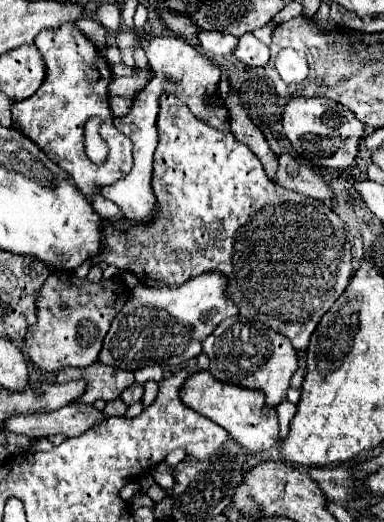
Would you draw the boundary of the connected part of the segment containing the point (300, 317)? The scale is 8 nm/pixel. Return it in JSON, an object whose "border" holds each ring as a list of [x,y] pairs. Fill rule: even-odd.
{"border":[[[163,94],[159,98],[157,130],[159,130],[159,146],[155,150],[155,164],[153,164],[153,192],[155,192],[155,198],[157,198],[155,214],[153,214],[153,218],[149,222],[143,222],[143,224],[131,222],[127,218],[103,220],[103,228],[101,228],[101,232],[103,232],[103,248],[101,248],[99,256],[93,256],[93,264],[95,266],[99,266],[99,264],[113,264],[113,266],[117,266],[121,270],[129,270],[133,276],[137,276],[137,280],[141,284],[147,284],[147,286],[153,286],[153,288],[181,286],[187,280],[203,274],[205,270],[221,270],[229,278],[227,296],[233,298],[235,304],[241,304],[245,300],[245,318],[247,320],[259,320],[259,322],[267,324],[267,328],[271,328],[275,332],[281,332],[283,336],[287,336],[293,342],[295,350],[299,350],[299,352],[303,348],[307,348],[309,346],[309,336],[317,328],[321,316],[343,294],[343,290],[349,284],[349,278],[351,278],[351,246],[347,242],[347,236],[345,236],[345,230],[343,230],[345,222],[341,220],[341,216],[345,216],[345,214],[361,216],[363,210],[367,210],[363,200],[361,200],[361,196],[357,192],[353,192],[353,182],[355,180],[335,180],[333,190],[337,194],[337,200],[331,200],[331,202],[319,202],[319,200],[307,198],[303,194],[295,194],[291,190],[285,190],[285,188],[281,188],[279,184],[271,182],[265,176],[265,170],[263,170],[259,158],[245,144],[241,144],[231,132],[215,130],[209,124],[197,120],[191,114],[191,110],[187,108],[187,104],[183,104],[177,96],[171,96],[171,94]]]}

